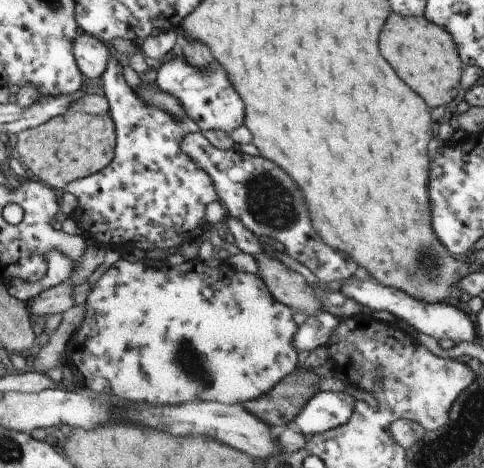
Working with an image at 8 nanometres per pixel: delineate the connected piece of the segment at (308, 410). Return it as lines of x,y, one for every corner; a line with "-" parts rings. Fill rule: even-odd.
320,391
303,406
303,409
296,415
295,422
300,427
300,433
310,439
316,433
323,433
344,424
347,419
351,418
356,405
357,400
346,391

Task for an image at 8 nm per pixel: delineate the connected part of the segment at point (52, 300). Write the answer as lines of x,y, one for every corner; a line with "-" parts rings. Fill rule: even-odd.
68,280
44,291
39,297
26,302
31,314
48,316
48,314
65,314
76,304
76,284

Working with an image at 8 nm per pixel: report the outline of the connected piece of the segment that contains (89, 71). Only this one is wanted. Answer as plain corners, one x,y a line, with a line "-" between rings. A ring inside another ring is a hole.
81,35
75,40
75,55
88,78
100,78
109,69
115,51
94,35

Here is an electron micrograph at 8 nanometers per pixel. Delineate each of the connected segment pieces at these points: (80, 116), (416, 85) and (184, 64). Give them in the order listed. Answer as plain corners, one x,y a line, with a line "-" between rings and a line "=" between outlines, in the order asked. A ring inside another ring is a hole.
74,111
39,127
18,134
15,152
35,178
54,188
67,188
74,181
102,172
115,162
119,139
113,115
=
390,14
380,34
380,52
398,72
398,76
424,98
430,109
443,108
459,98
463,62
456,43
444,28
430,22
424,15
404,18
=
177,56
163,63
157,76
157,82
165,91
182,99
204,133
216,130
234,134
240,126
246,126
246,102
232,86
228,69
217,60
209,67
202,68
193,65
186,56

